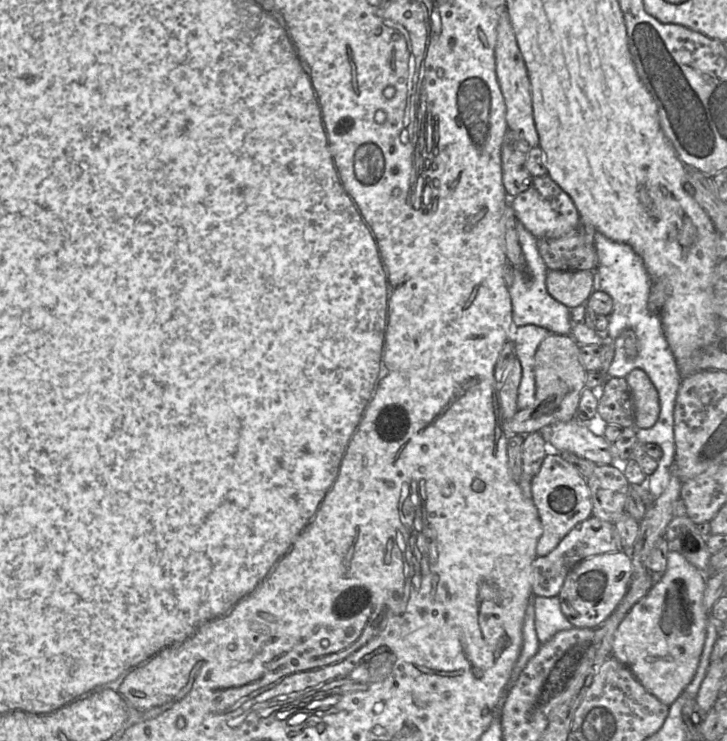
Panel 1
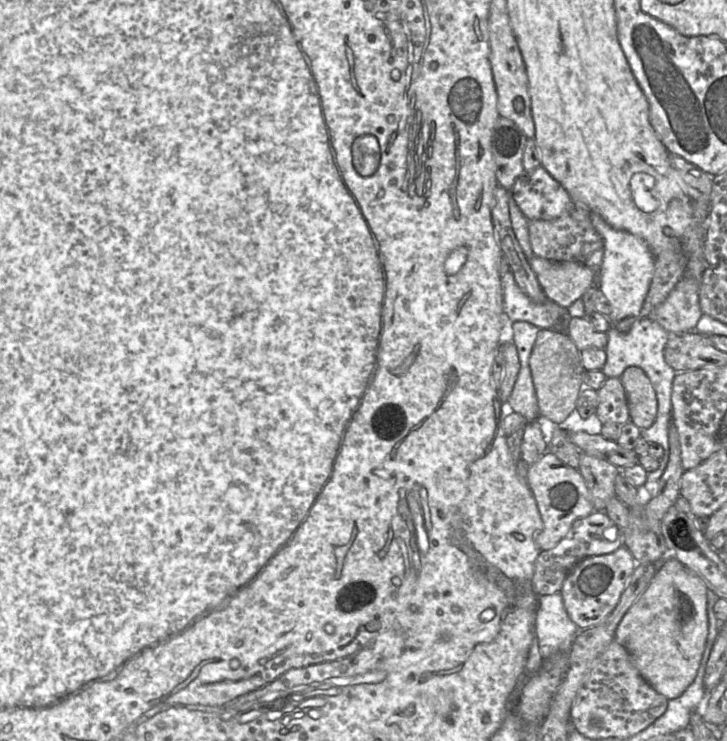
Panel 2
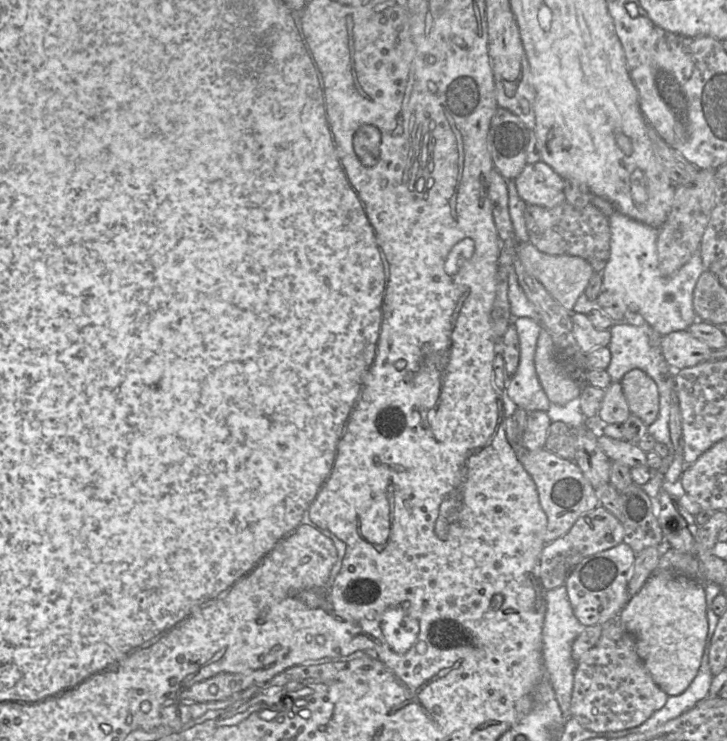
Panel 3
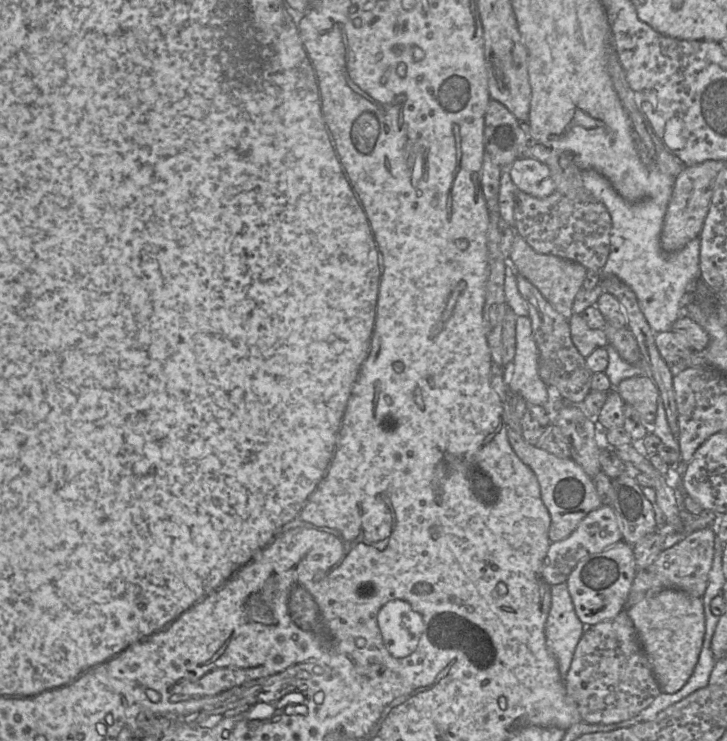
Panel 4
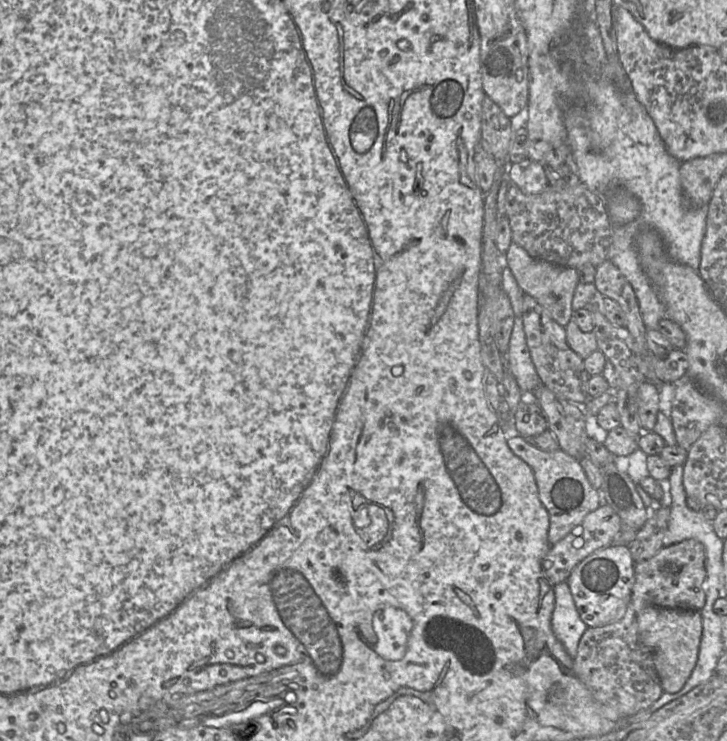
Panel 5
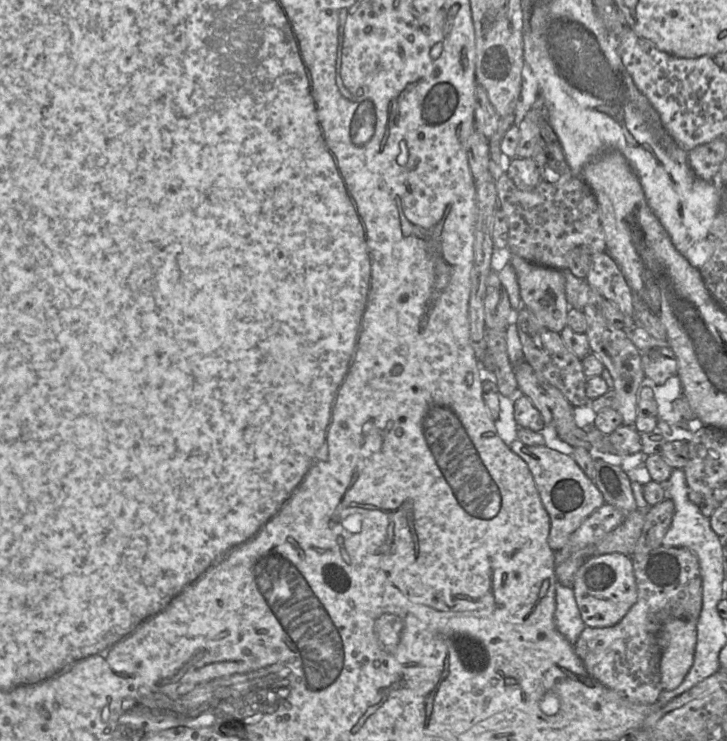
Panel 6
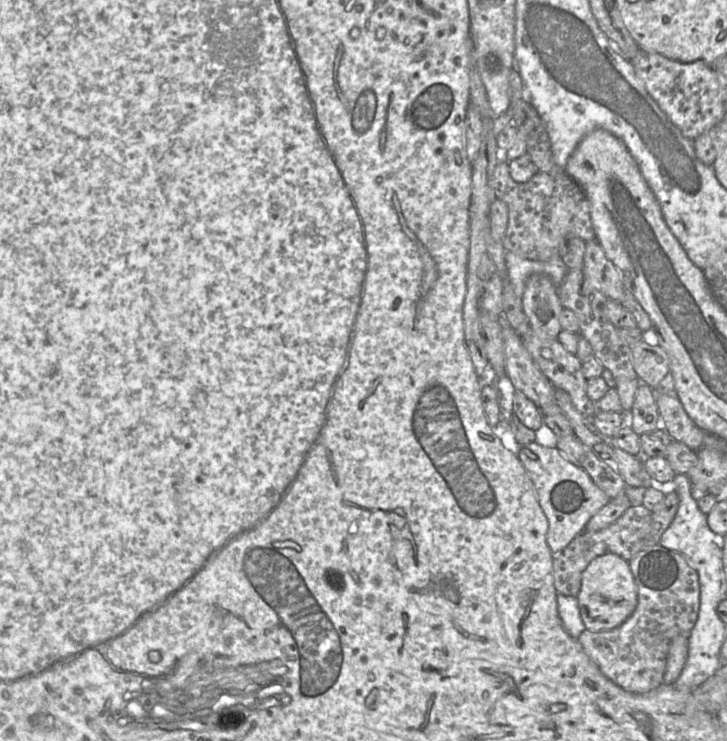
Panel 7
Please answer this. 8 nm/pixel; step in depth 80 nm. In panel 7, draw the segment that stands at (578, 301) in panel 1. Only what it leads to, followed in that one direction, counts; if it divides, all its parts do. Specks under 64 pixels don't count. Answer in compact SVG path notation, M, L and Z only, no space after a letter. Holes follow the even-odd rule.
M544 274L530 276L521 300L530 327L542 337L558 339L563 330L559 318L564 308L552 280Z

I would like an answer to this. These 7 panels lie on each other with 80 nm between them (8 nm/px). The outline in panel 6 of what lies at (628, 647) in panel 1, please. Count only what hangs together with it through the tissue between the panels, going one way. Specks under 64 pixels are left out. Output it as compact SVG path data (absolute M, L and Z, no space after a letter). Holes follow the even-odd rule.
M680 618L670 619L659 631L660 678L661 686L666 691L677 688L693 664L696 623Z

